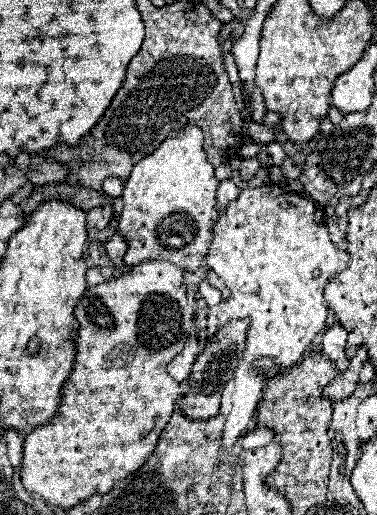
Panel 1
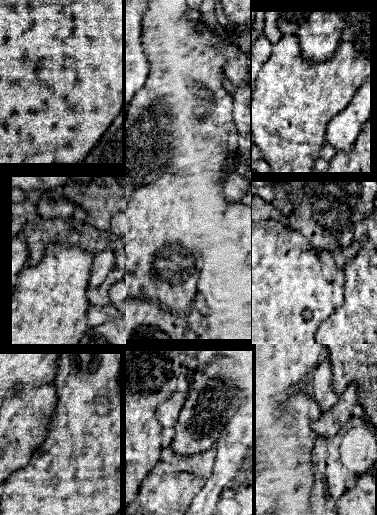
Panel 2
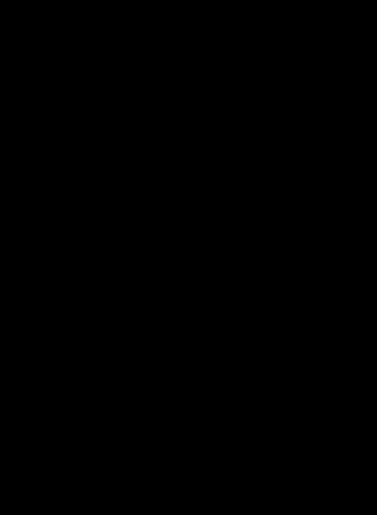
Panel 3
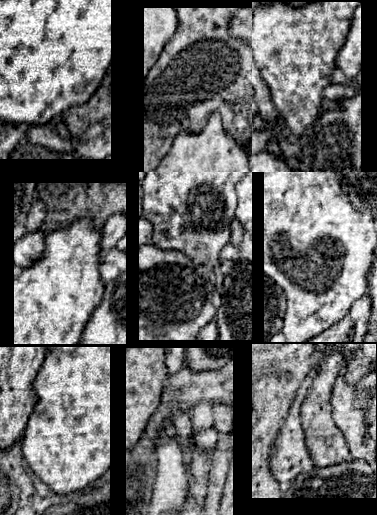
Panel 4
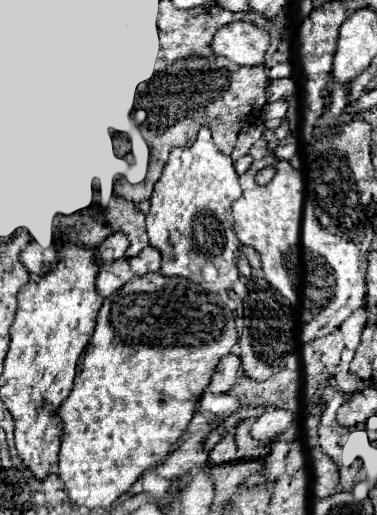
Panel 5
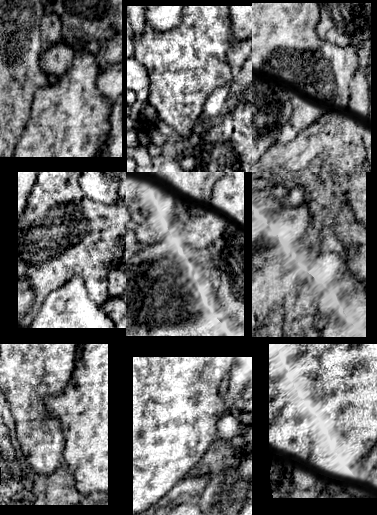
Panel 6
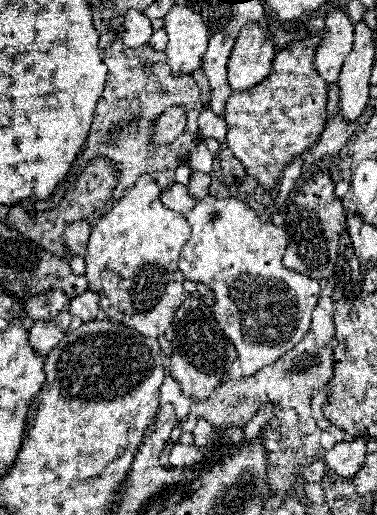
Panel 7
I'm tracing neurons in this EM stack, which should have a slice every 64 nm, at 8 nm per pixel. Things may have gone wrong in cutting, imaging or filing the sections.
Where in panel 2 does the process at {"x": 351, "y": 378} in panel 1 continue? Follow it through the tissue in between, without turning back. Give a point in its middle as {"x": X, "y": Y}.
{"x": 330, "y": 423}

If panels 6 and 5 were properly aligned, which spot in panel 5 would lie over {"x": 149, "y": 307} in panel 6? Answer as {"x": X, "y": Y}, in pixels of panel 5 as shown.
{"x": 132, "y": 335}

